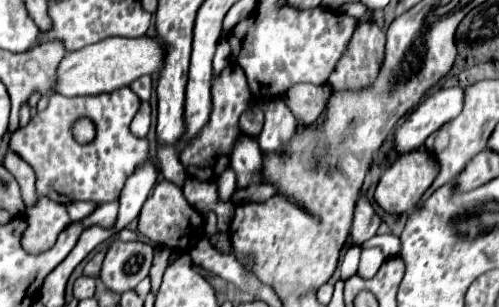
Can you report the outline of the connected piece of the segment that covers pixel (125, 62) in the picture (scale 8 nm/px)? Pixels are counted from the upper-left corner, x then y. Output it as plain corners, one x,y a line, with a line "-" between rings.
110,37
98,41
96,45
86,45
84,49
66,53
56,71
56,89
64,97
78,97
78,95
100,95
120,87
130,85
134,79
142,75
152,75
160,71
164,59
164,47
158,39
150,37

